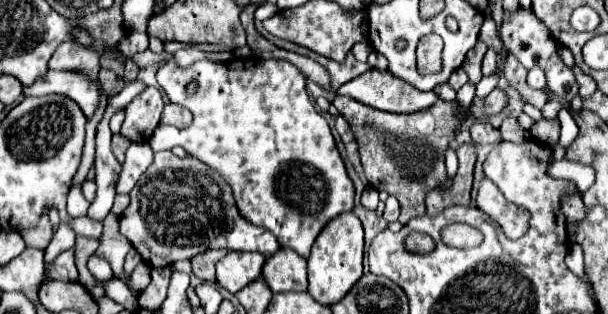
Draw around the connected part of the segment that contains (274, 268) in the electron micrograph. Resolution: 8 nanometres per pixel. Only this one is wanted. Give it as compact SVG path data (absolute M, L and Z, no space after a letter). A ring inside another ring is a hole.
M278 249L266 259L262 275L272 293L306 291L306 259L292 249Z

